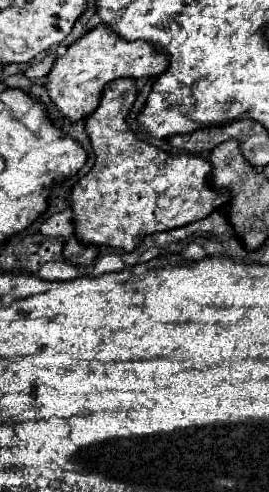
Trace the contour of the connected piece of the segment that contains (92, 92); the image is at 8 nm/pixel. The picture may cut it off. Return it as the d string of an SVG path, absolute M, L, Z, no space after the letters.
M97 25L95 29L87 31L81 39L69 45L67 53L57 57L49 77L47 77L47 91L51 101L57 109L71 121L79 121L91 115L97 109L101 99L103 87L119 77L157 77L169 67L169 55L165 51L157 51L155 45L145 41L127 41L119 37L111 27Z

